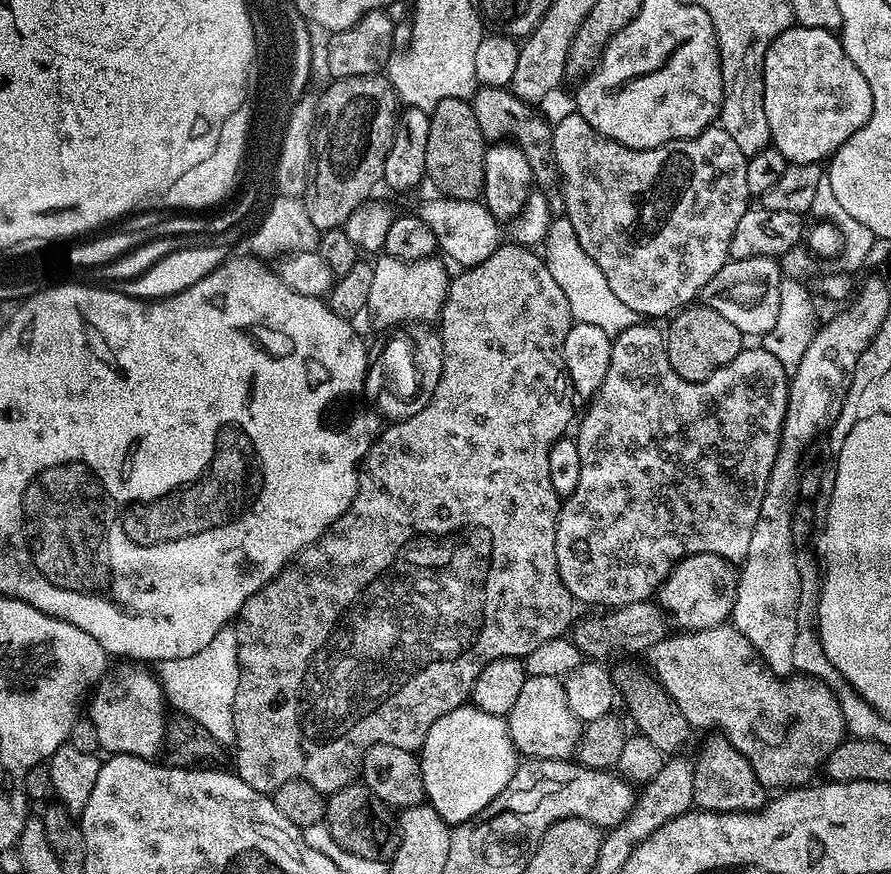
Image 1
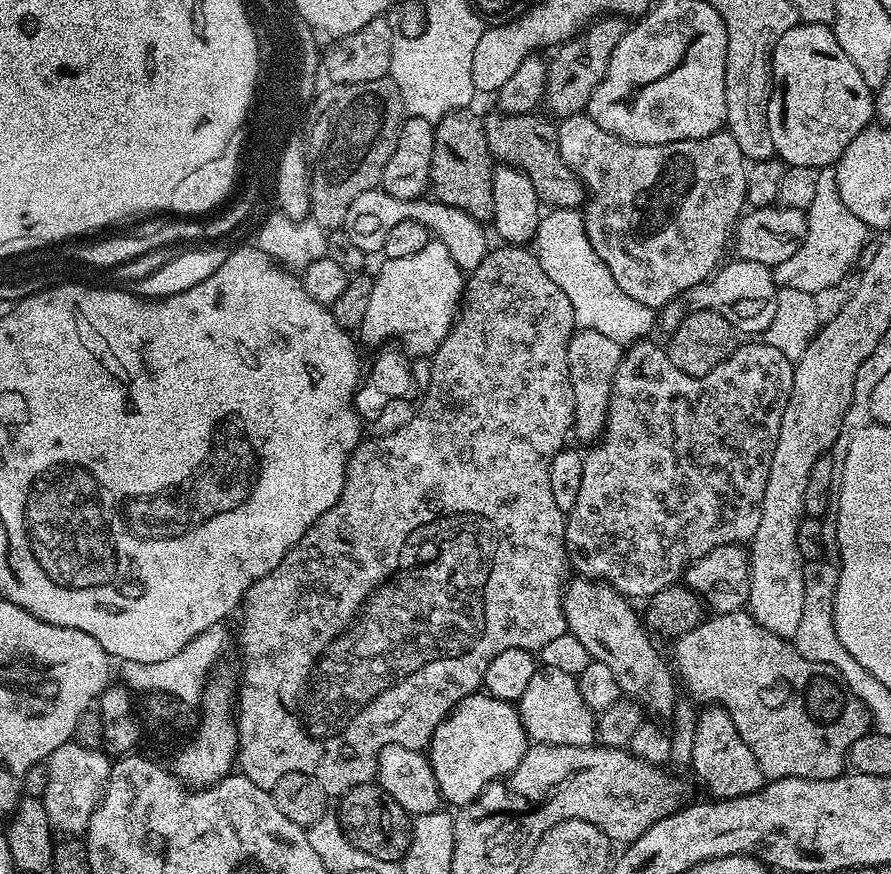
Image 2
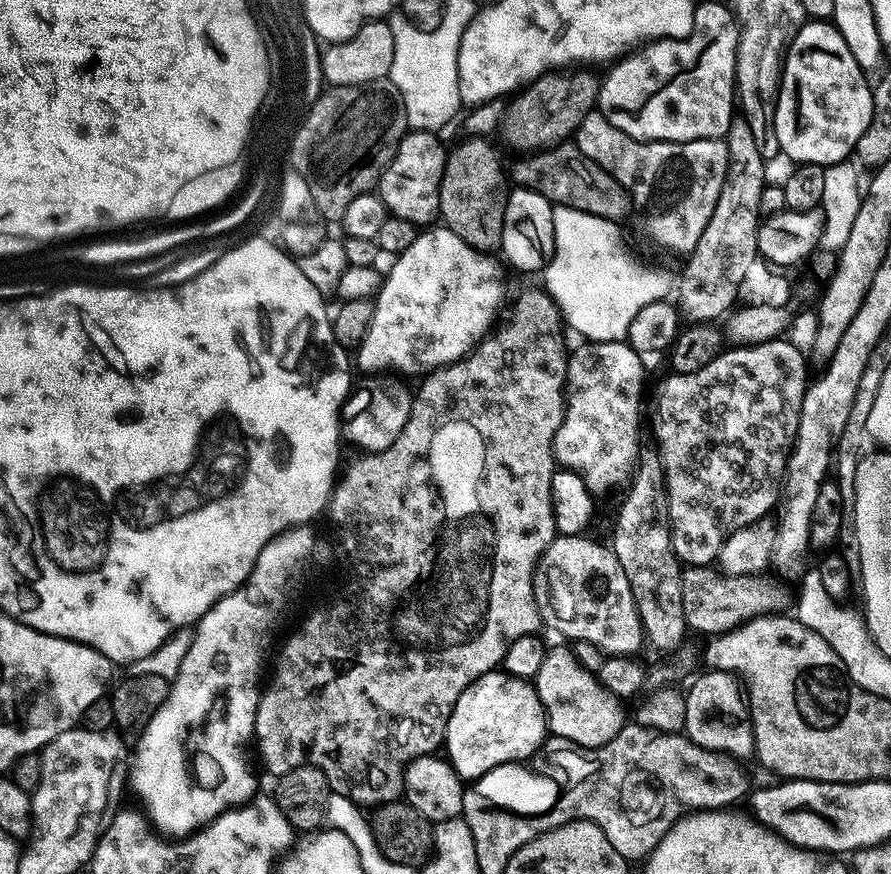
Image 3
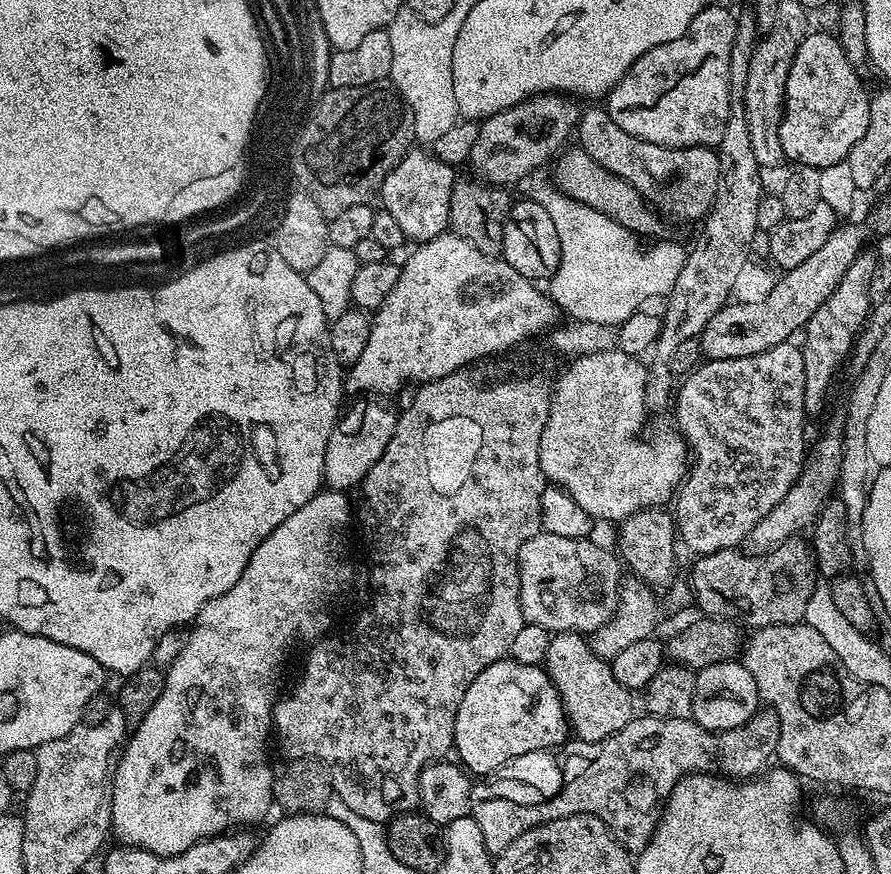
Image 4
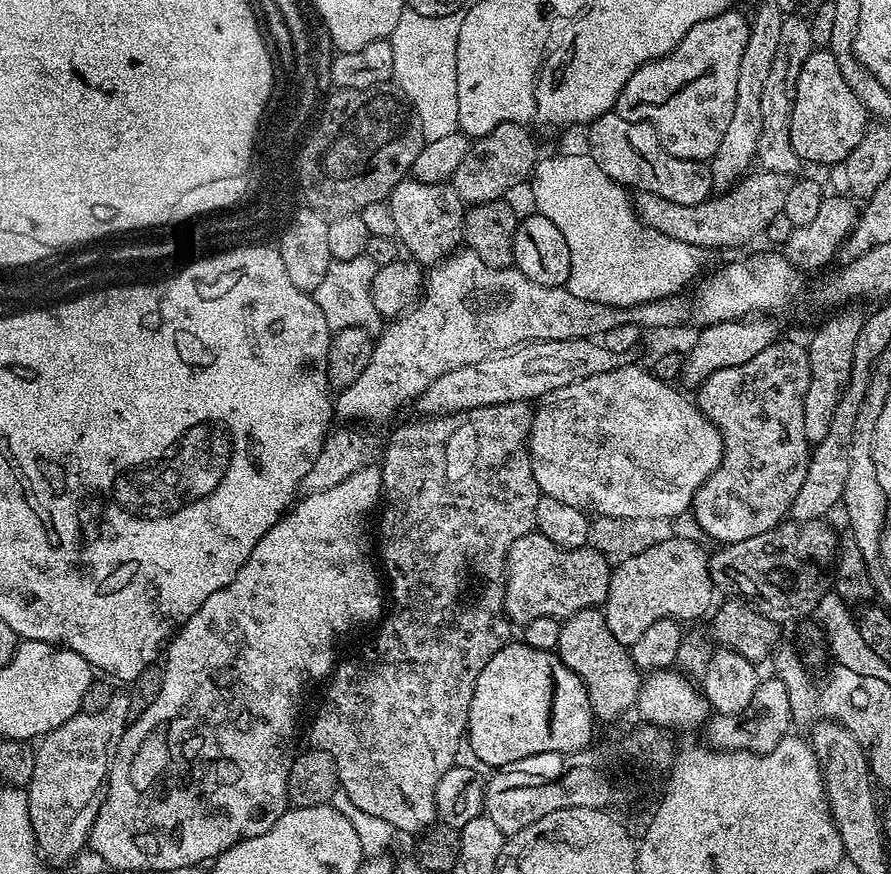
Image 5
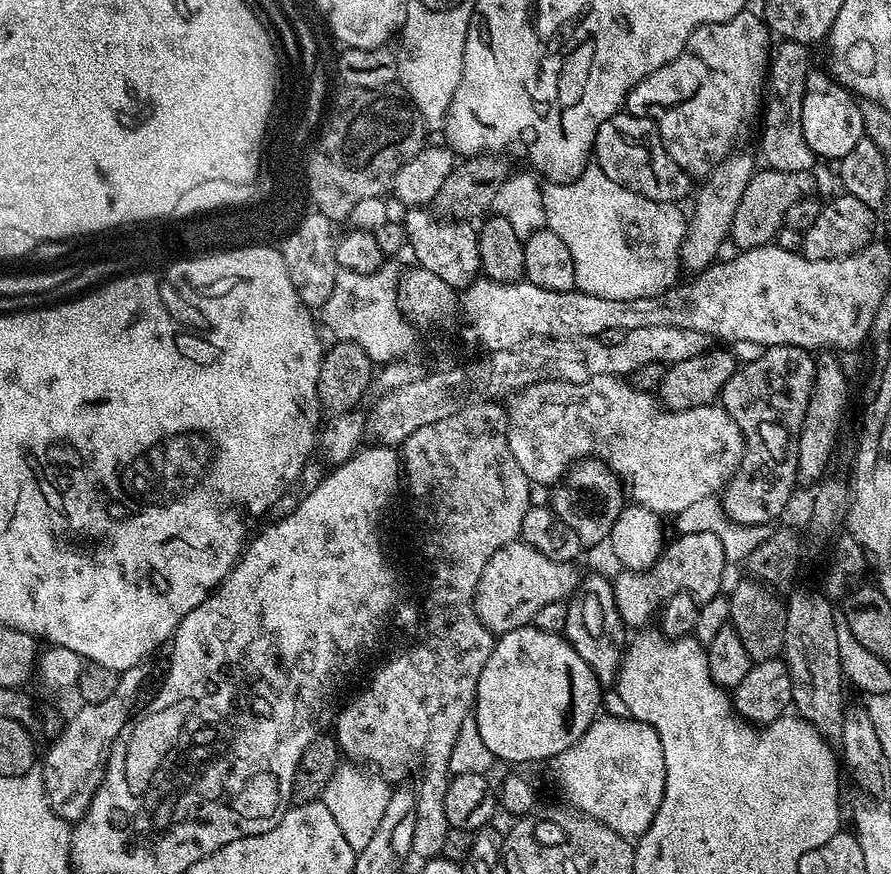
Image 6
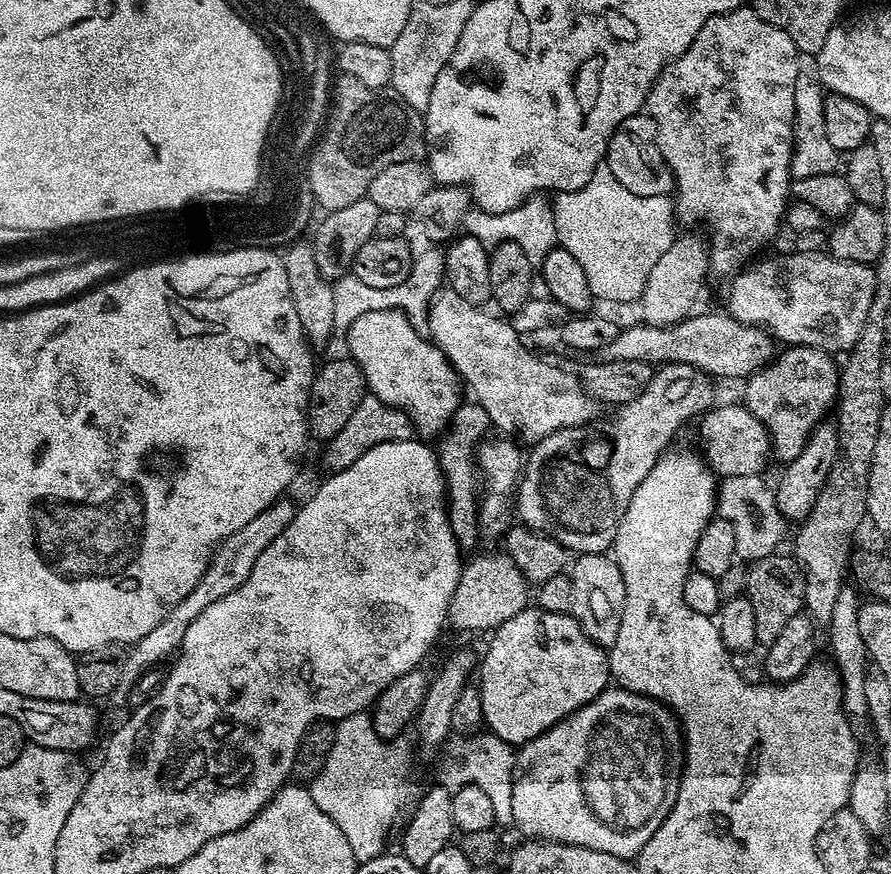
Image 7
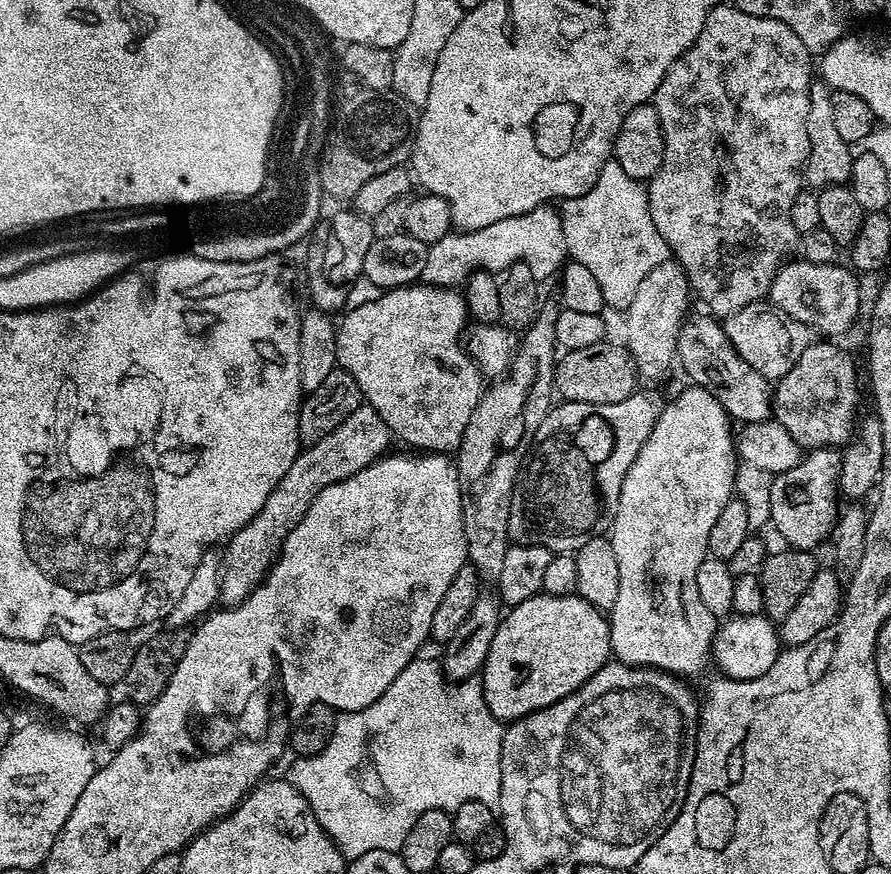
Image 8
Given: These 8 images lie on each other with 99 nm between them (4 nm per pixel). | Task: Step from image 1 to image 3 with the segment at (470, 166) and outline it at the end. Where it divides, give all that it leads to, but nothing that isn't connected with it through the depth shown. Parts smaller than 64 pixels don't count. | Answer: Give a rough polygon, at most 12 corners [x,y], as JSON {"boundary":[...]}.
{"boundary":[[485,137],[449,149],[439,219],[492,254],[510,191]]}

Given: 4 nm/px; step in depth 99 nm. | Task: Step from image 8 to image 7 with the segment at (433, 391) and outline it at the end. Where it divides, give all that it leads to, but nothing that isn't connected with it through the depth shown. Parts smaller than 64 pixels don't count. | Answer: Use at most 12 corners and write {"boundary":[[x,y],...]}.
{"boundary":[[395,307],[346,333],[371,395],[439,433],[461,377]]}

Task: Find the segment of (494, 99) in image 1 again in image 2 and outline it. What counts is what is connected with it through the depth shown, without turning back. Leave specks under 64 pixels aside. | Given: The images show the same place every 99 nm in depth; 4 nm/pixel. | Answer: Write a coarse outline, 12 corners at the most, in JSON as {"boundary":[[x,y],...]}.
{"boundary":[[539,114],[483,117],[493,161],[541,205],[581,207],[583,180]]}

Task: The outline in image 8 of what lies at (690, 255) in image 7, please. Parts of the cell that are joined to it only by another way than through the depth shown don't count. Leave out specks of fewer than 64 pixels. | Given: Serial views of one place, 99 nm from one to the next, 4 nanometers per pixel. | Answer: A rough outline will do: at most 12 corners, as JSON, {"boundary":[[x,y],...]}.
{"boundary":[[663,260],[634,290],[623,343],[641,381],[664,376],[690,297]]}

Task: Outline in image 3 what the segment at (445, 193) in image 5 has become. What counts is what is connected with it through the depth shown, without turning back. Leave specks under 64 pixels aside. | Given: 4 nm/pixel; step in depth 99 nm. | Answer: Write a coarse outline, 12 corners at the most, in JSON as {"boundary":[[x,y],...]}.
{"boundary":[[435,132],[404,133],[380,175],[391,215],[431,225],[448,156]]}

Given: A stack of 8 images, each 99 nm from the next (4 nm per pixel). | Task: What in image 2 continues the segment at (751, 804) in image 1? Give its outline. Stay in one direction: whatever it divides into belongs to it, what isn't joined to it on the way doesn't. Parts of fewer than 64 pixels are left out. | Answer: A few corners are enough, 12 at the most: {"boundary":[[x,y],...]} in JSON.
{"boundary":[[699,709],[691,771],[709,797],[733,800],[766,781],[734,718]]}

